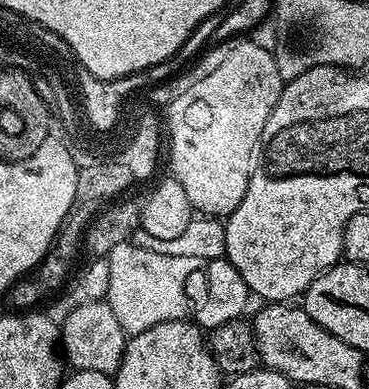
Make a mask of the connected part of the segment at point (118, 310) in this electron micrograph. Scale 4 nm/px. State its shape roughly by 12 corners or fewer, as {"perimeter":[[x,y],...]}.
{"perimeter":[[128,240],[105,257],[105,300],[132,336],[191,312],[206,259]]}

